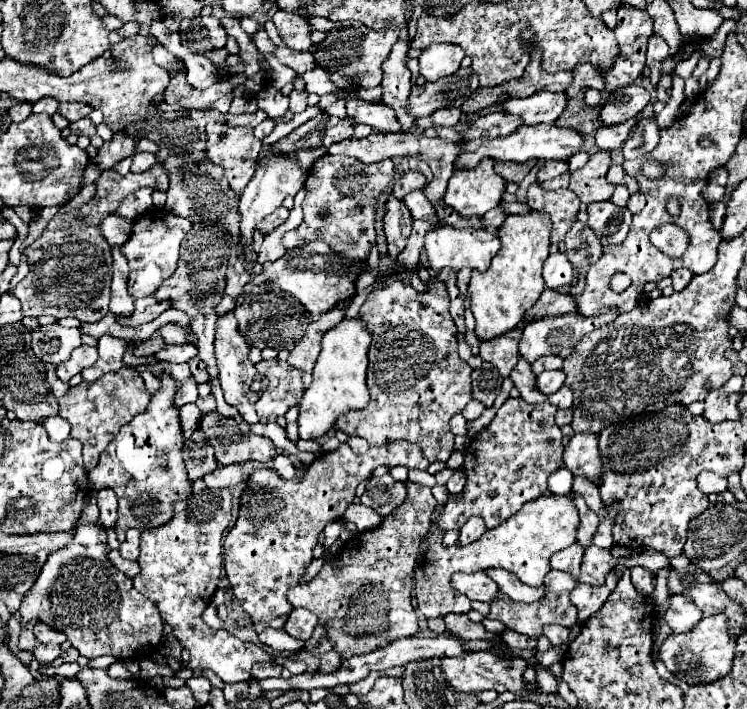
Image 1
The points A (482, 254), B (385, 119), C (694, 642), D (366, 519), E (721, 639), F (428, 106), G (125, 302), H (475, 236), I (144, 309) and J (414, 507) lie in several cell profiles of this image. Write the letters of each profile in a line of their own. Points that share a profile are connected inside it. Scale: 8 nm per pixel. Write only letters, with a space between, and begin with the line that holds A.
A H
B
C E
D
F
G
I
J

